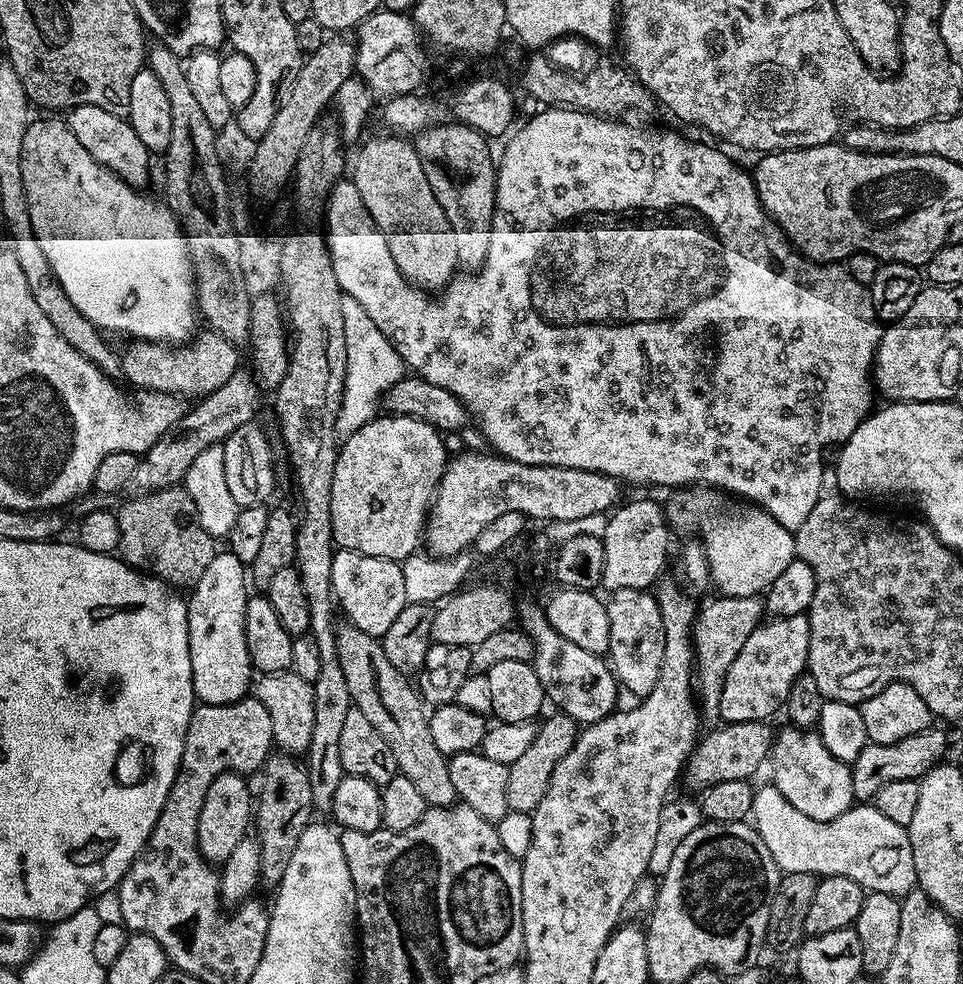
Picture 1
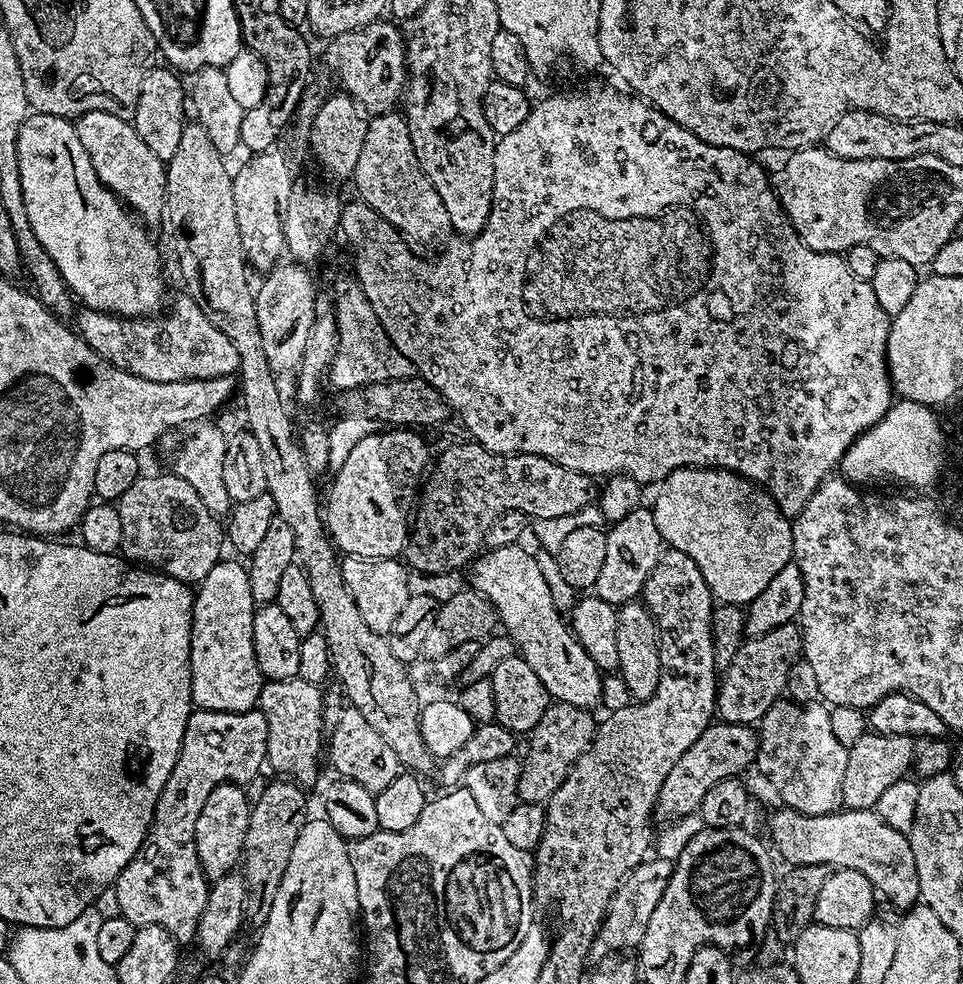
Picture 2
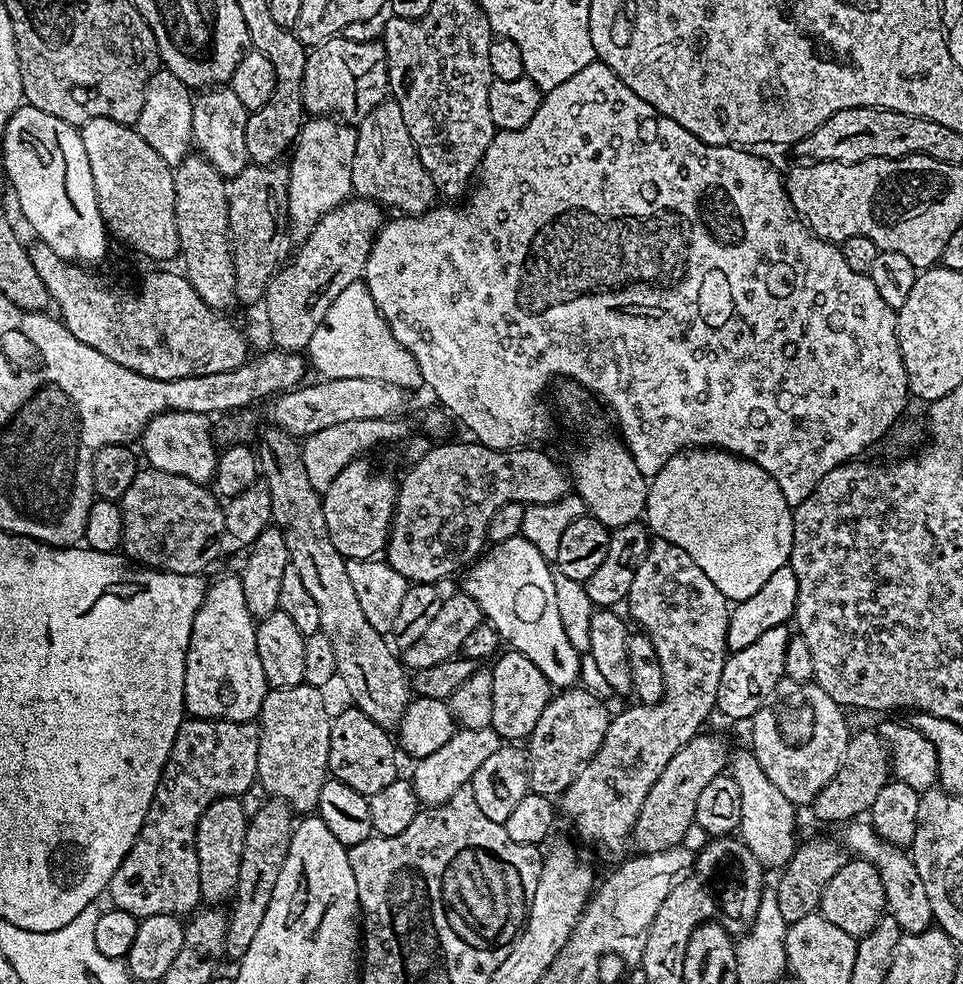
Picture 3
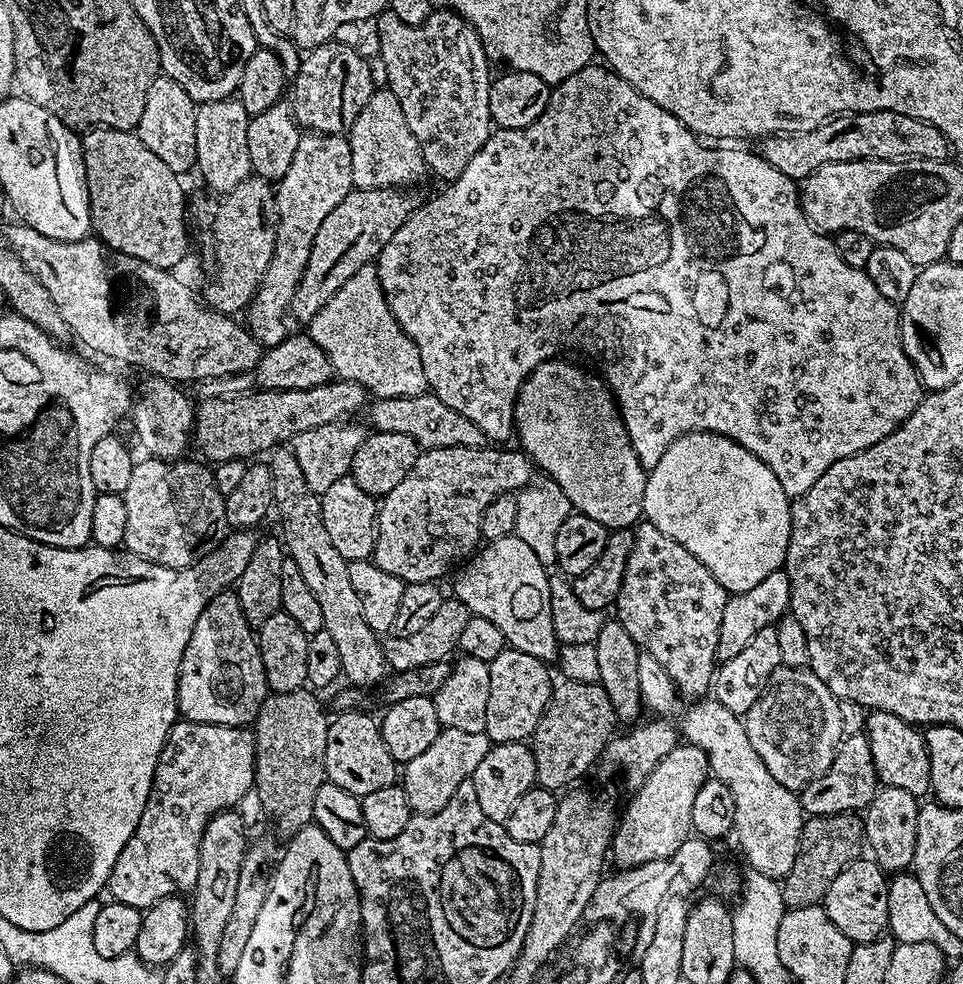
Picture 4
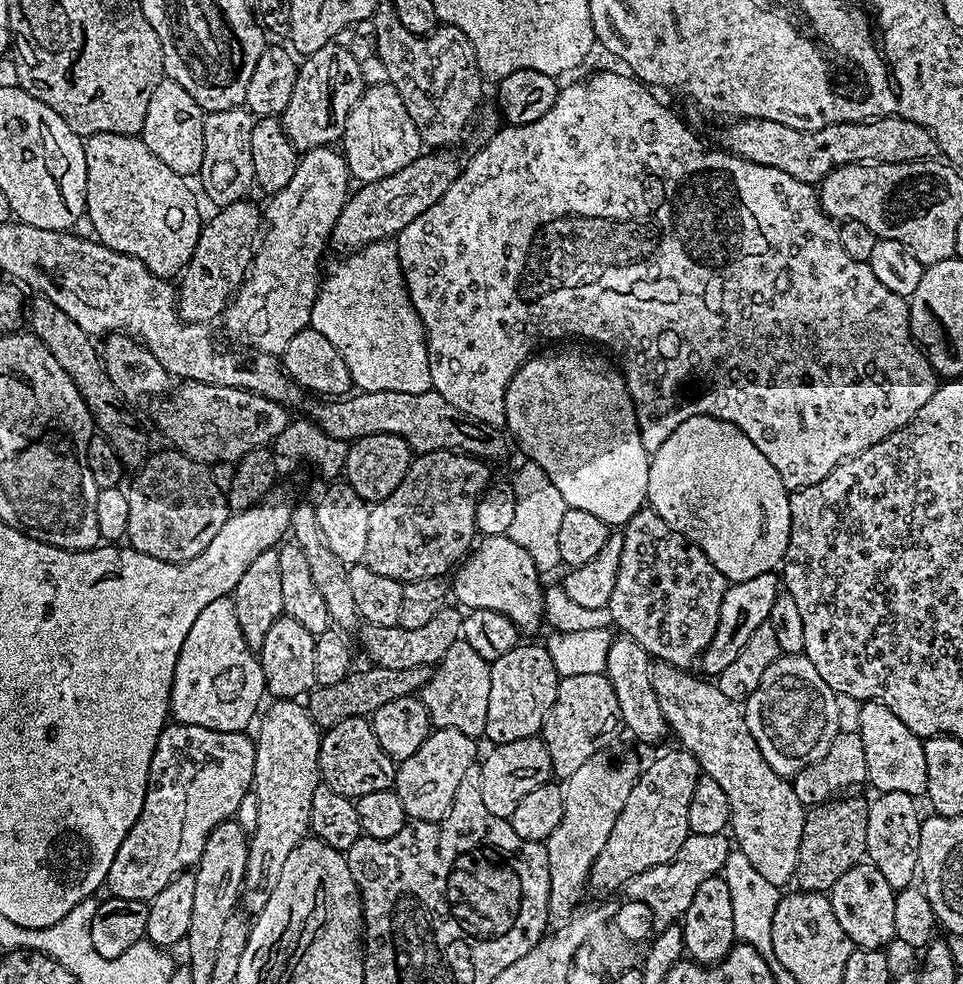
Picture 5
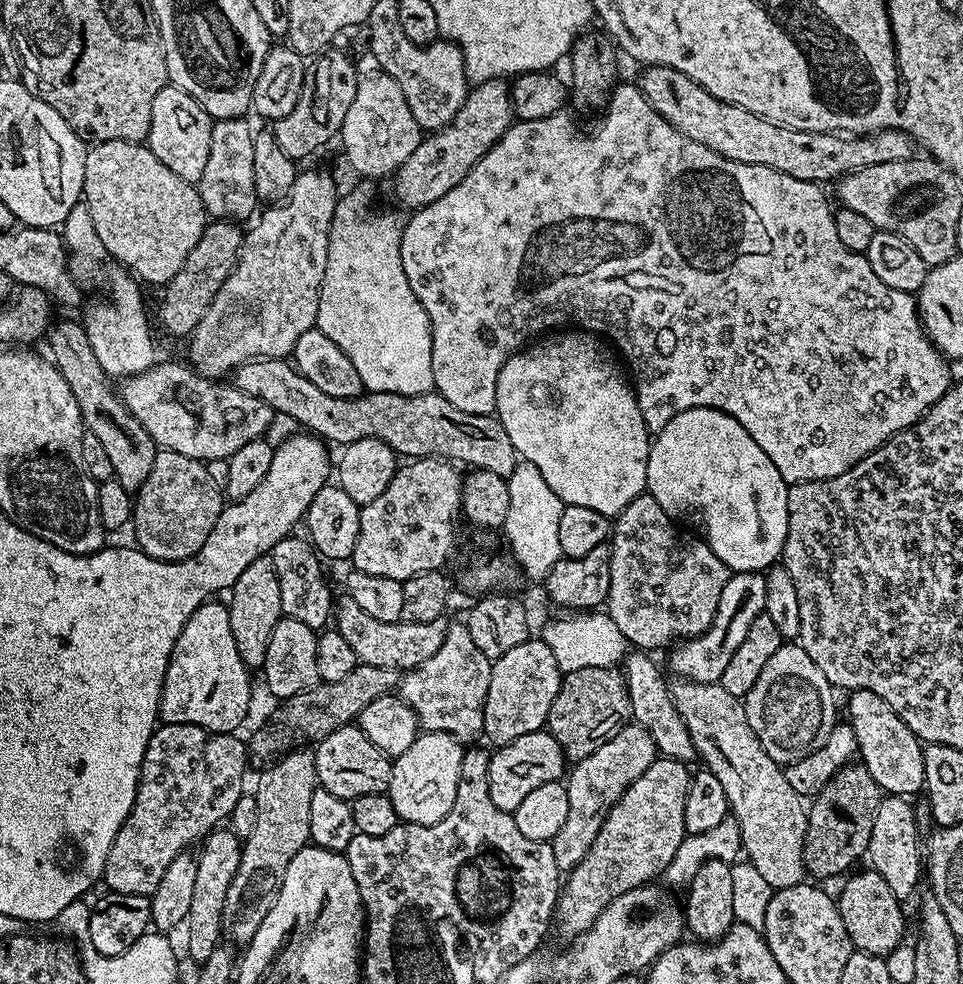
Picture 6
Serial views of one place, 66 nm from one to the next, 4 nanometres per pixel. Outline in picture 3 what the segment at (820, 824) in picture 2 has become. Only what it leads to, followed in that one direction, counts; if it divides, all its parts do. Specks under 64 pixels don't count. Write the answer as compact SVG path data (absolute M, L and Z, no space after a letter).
M852 822L847 825L848 828L844 832L844 840L842 844L845 849L853 857L865 860L871 864L875 864L880 869L880 877L882 878L882 886L884 887L884 903L887 911L895 918L898 922L898 926L901 930L907 929L908 924L916 924L920 920L920 904L922 908L922 901L926 894L926 885L922 883L922 878L918 874L918 870L914 866L911 855L903 847L886 842L881 836L879 836L872 828L871 823L868 822Z

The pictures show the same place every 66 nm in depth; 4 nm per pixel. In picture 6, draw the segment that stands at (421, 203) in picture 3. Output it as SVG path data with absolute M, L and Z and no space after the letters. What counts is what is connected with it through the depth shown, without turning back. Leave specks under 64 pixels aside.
M383 74L376 76L364 76L360 85L356 88L354 102L350 102L350 110L346 110L346 122L342 122L339 143L344 143L344 156L348 164L360 175L360 178L372 178L368 176L391 177L406 162L408 153L418 150L422 139L422 130L418 122L414 122L414 114L410 114L410 106L406 106L406 98L402 94L402 86L394 82L394 78Z

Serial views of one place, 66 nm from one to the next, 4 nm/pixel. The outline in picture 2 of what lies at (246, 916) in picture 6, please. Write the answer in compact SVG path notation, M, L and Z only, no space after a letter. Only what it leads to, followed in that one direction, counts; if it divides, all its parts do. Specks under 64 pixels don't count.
M299 678L295 680L269 680L267 683L261 687L260 690L260 698L258 701L259 711L264 713L264 717L266 718L266 764L270 769L273 768L275 775L280 778L287 778L301 786L309 786L308 784L312 784L316 780L316 775L320 772L320 760L322 764L322 753L326 748L326 724L324 728L324 696L322 693L321 685L319 684L311 684L308 681L301 680Z

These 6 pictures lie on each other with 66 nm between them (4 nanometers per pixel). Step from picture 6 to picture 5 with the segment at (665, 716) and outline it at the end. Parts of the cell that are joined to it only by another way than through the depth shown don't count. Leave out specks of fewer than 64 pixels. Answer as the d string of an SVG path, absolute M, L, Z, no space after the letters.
M623 634L613 635L604 672L618 697L623 727L628 732L632 731L644 744L656 744L670 732L662 714L662 706L658 704L658 698L654 694L654 682L650 680L653 663L653 657L649 656L648 651L638 642L634 642L634 638Z

